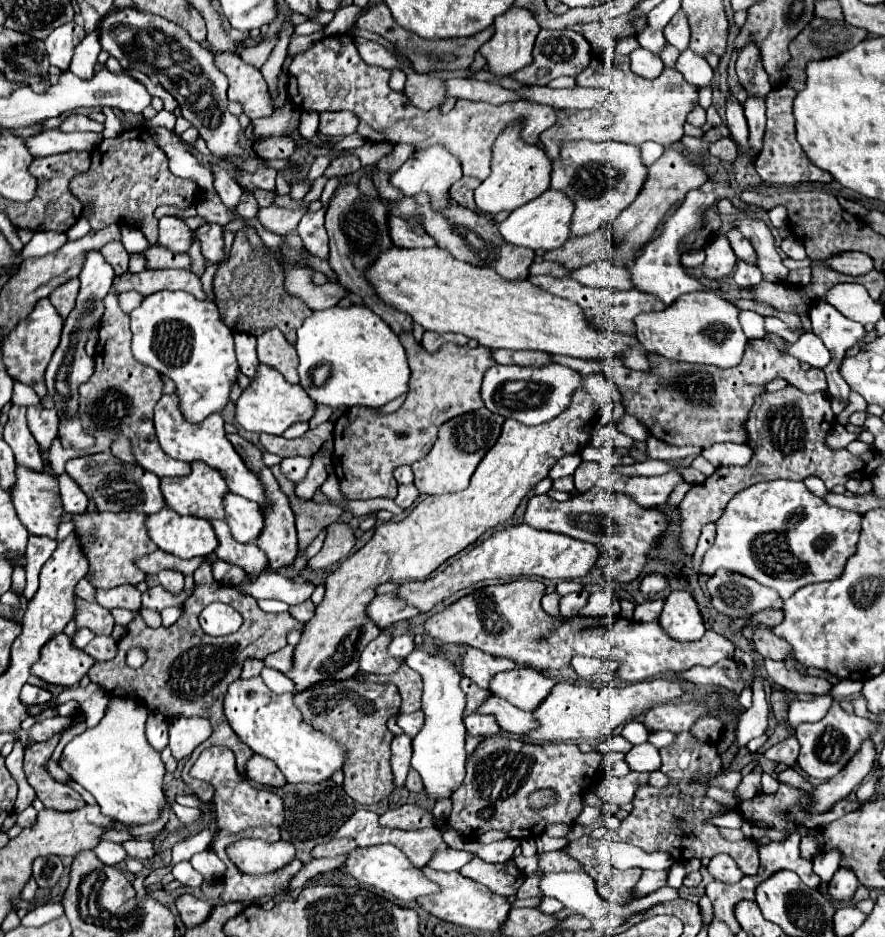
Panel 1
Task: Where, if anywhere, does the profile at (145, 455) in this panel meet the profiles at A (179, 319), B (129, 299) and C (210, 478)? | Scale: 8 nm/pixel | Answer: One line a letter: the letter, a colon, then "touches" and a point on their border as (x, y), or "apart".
A: touches (133, 353)
B: touches (120, 306)
C: touches (179, 477)

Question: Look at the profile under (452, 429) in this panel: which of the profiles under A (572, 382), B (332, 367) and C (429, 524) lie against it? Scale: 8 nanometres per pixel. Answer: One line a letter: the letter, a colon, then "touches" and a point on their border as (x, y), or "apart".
A: touches (493, 412)
B: apart
C: touches (476, 468)

